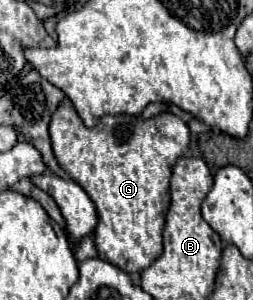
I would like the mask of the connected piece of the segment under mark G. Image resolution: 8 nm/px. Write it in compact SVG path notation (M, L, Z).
M65 99L51 117L49 135L59 165L95 203L99 221L93 237L99 257L125 269L125 273L147 269L163 253L161 231L171 201L171 169L189 147L189 127L185 121L171 113L155 119L105 115L99 127L87 129L73 105Z

